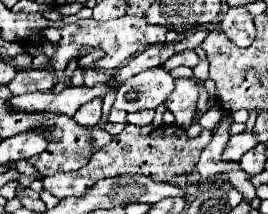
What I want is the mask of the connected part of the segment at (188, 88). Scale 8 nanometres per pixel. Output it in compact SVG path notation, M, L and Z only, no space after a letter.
M175 79L173 95L165 101L165 107L175 115L177 125L189 127L195 117L195 103L199 97L199 87L195 79Z

